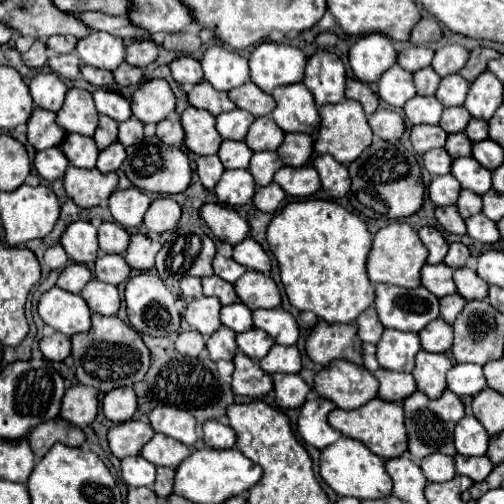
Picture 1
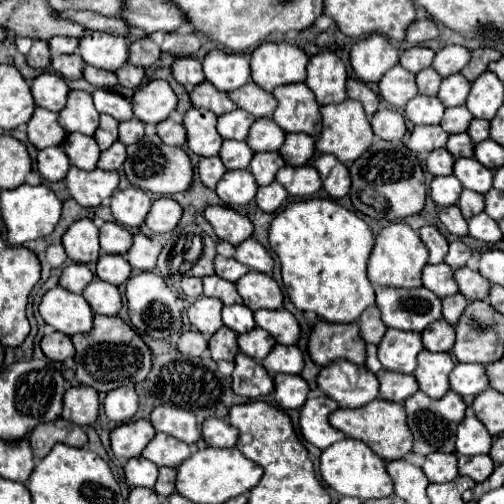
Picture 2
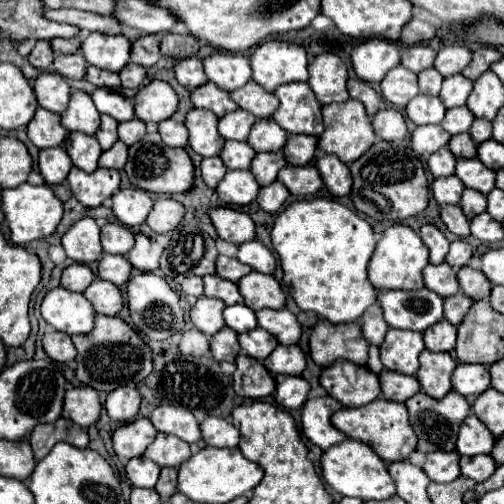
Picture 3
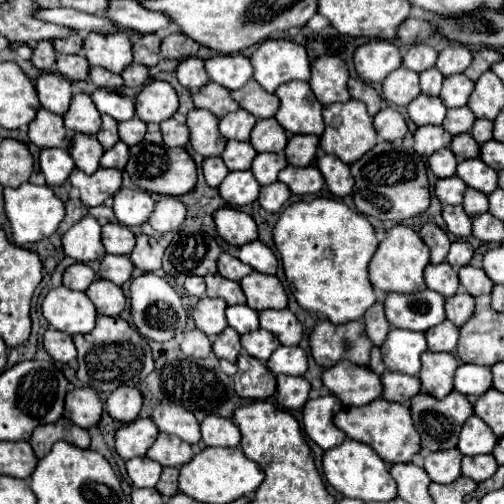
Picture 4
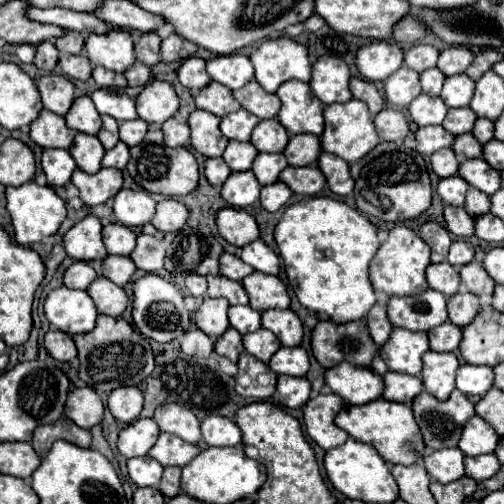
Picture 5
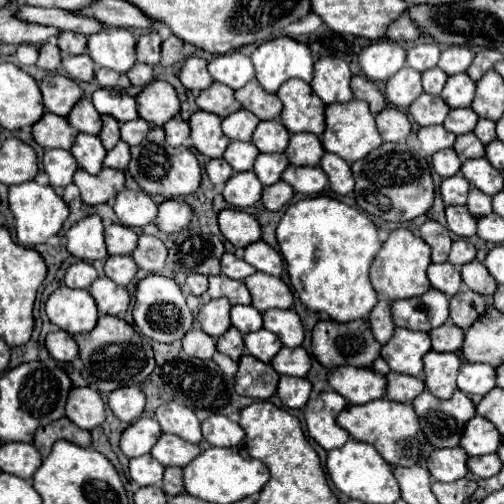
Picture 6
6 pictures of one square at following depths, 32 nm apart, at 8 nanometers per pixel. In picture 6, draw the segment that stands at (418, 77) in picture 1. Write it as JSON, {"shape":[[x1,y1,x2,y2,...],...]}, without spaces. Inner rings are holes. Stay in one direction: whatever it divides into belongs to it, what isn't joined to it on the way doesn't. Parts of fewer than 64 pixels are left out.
{"shape":[[430,68,422,74,422,86,424,86,424,92,426,94,434,94,438,96,446,84,446,74,440,72,440,68]]}

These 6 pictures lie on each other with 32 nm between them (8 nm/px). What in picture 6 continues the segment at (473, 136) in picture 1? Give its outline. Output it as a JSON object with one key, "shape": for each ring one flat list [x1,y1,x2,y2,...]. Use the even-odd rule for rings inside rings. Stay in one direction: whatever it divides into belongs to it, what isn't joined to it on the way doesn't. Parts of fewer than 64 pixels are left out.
{"shape":[[480,118,478,120,478,124,476,124,476,128,474,128,474,134,476,134,476,138,482,142,482,144,488,144,488,142,492,142,494,138,496,138,496,124,492,122,492,120,488,120,488,118]]}

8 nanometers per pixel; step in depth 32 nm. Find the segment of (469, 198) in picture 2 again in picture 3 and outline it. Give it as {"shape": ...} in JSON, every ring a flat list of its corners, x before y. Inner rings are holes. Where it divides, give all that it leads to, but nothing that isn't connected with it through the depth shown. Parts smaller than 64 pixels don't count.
{"shape":[[464,190,462,200,460,200,460,208,464,212,466,218,474,218,476,214,486,210,486,196,480,192,472,192,472,190]]}

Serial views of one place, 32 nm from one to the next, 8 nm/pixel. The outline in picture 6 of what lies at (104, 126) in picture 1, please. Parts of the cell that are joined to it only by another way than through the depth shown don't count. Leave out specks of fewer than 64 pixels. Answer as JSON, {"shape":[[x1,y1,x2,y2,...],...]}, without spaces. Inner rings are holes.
{"shape":[[102,116,102,122,104,122,104,128,102,132,98,134,98,138,102,140,104,148,110,150,112,146,116,146,116,142,120,140,120,130,118,130,118,120,114,120,112,116]]}

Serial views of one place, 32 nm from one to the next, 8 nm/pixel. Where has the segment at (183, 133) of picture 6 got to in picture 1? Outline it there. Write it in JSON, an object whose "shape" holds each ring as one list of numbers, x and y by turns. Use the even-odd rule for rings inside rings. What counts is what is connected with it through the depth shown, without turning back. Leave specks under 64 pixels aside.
{"shape":[[162,120,156,124,156,136,168,144,168,146,182,146,182,140,184,140,184,128,178,120]]}

